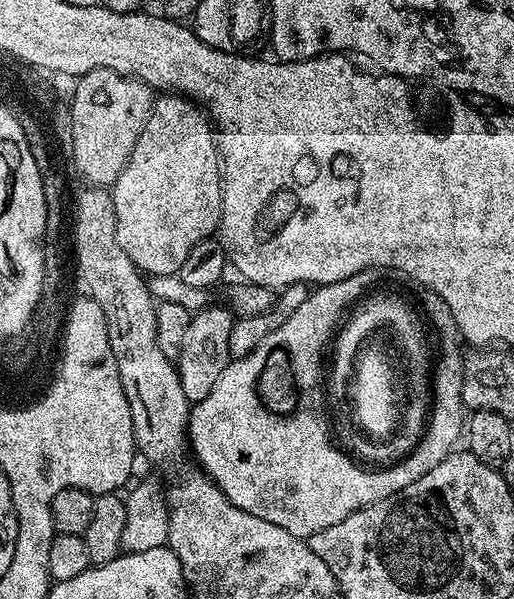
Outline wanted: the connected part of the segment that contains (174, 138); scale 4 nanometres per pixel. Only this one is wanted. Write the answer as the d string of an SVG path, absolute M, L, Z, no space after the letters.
M163 92L151 103L151 111L145 120L145 128L141 128L141 136L137 136L137 144L133 144L133 152L121 172L117 176L114 187L111 190L111 199L115 205L115 215L117 216L117 244L133 260L133 264L144 275L147 276L169 276L178 275L181 264L185 264L185 256L193 252L197 244L201 244L205 239L212 237L218 231L221 220L221 176L219 175L219 145L215 143L215 128L211 124L210 118L191 99L183 97L181 94Z

